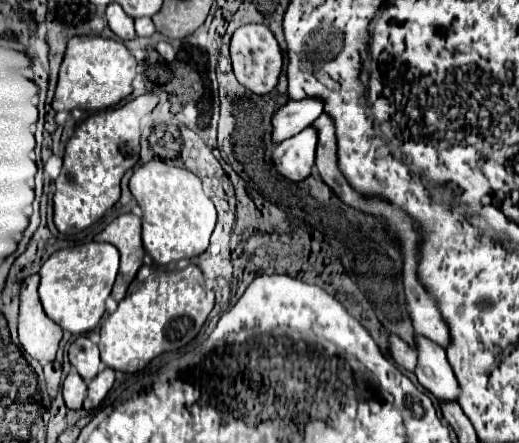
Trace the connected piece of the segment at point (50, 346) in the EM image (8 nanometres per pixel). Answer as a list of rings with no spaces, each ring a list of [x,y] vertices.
[[[32,274],[22,282],[18,340],[22,348],[38,362],[52,362],[62,340],[62,328],[54,324],[42,310],[38,298],[38,282],[38,274]]]

